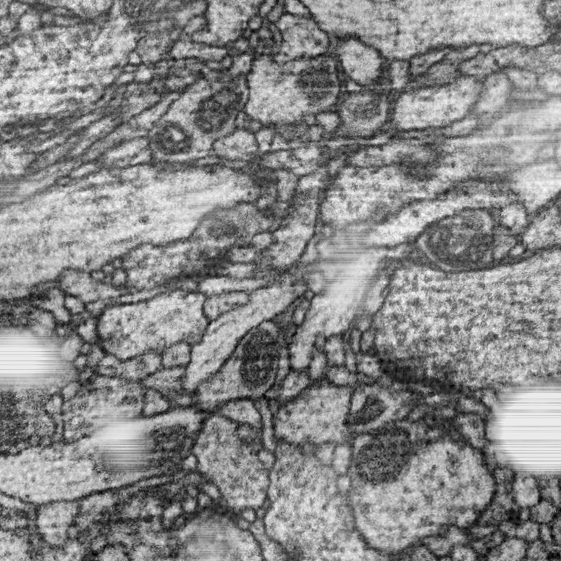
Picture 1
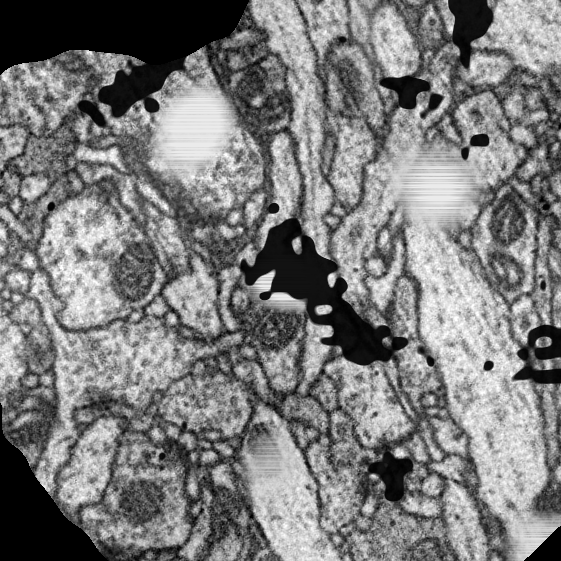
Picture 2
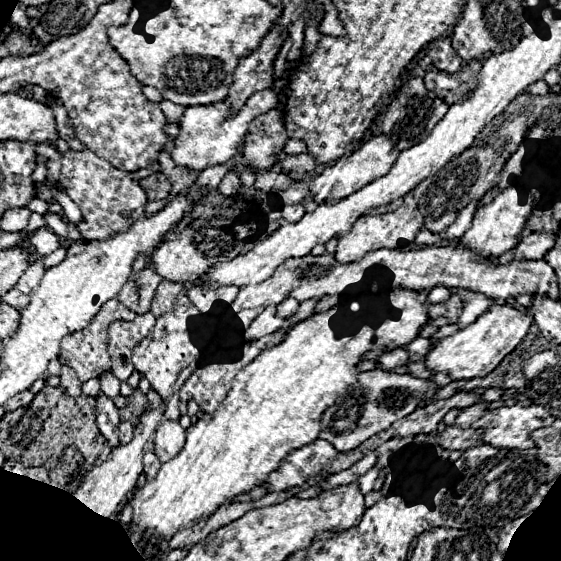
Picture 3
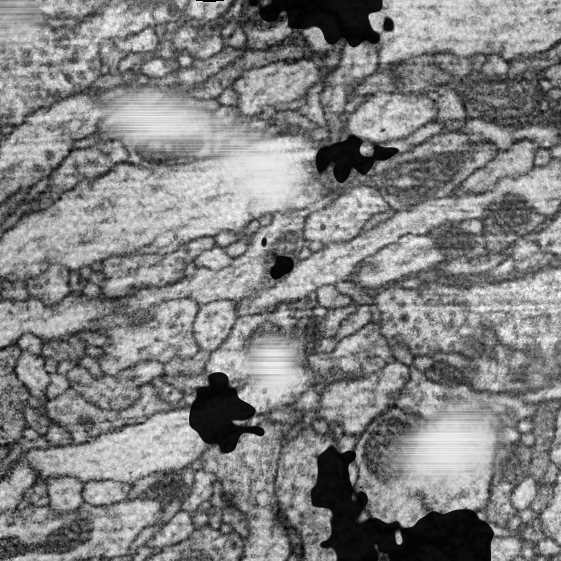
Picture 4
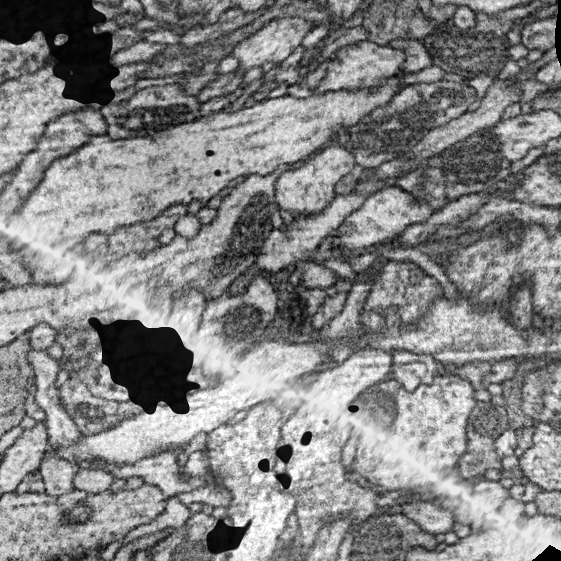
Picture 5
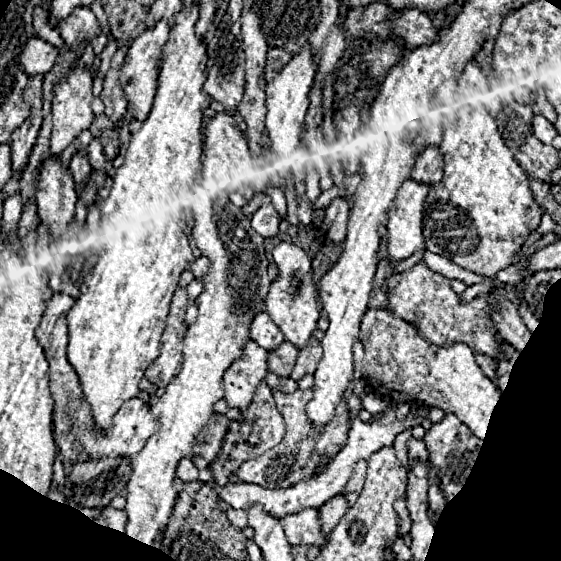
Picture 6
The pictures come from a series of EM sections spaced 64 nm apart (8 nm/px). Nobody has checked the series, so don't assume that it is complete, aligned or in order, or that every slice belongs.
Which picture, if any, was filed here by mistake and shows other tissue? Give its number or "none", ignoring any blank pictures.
none

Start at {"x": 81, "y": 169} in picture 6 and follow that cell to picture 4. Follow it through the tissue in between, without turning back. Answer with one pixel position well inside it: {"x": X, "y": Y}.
{"x": 226, "y": 118}

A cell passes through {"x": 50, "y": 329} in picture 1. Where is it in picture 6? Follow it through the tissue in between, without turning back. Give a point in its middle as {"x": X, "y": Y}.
{"x": 187, "y": 470}

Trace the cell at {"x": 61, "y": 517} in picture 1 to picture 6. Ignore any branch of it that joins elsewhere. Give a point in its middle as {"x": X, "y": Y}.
{"x": 304, "y": 527}

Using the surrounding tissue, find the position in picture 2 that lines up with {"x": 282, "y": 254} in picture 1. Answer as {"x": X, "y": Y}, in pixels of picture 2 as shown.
{"x": 347, "y": 254}

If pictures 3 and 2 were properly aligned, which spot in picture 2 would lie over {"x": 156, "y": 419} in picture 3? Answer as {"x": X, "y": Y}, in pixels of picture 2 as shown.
{"x": 428, "y": 447}

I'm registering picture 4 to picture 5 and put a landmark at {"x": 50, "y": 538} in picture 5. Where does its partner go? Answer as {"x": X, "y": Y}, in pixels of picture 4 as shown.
{"x": 54, "y": 550}

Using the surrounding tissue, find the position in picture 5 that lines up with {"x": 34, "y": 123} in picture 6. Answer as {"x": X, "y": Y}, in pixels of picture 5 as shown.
{"x": 248, "y": 18}

